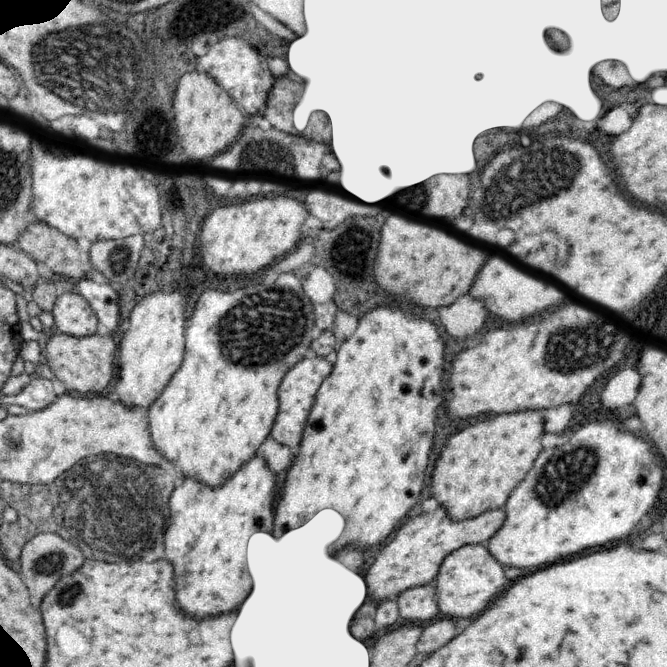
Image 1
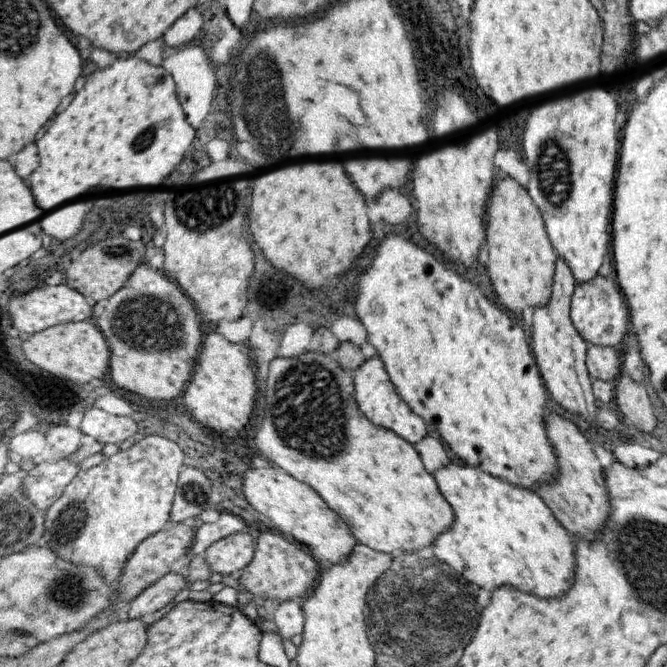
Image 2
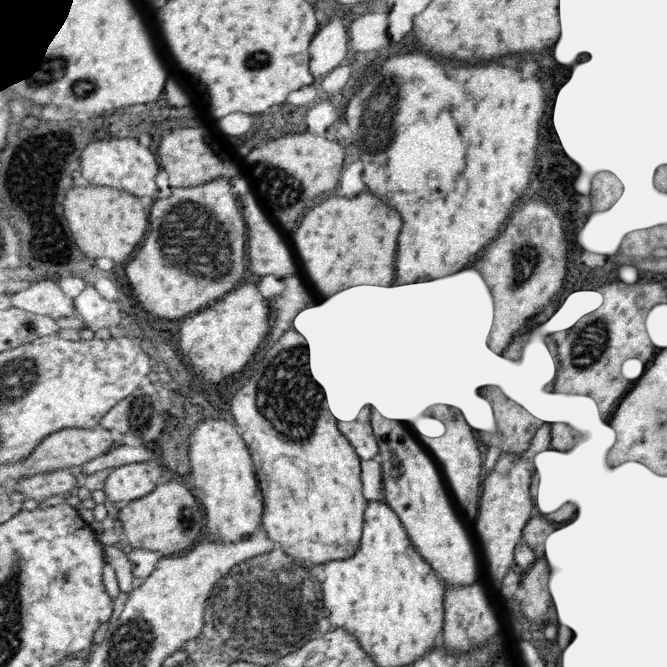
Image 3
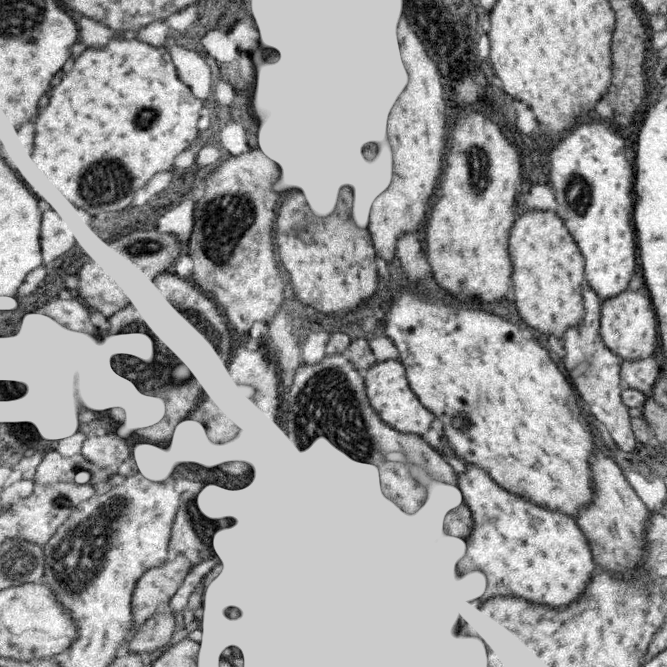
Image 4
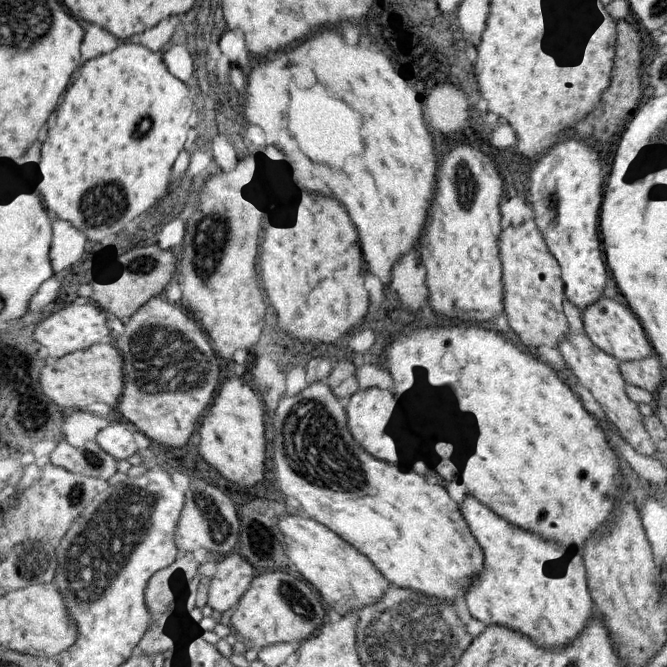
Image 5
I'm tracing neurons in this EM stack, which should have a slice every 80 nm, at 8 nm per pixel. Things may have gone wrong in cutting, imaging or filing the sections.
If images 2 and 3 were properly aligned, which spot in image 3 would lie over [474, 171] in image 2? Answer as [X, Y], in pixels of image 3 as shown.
[519, 293]

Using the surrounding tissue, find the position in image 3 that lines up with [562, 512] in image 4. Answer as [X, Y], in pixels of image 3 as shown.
[439, 597]

